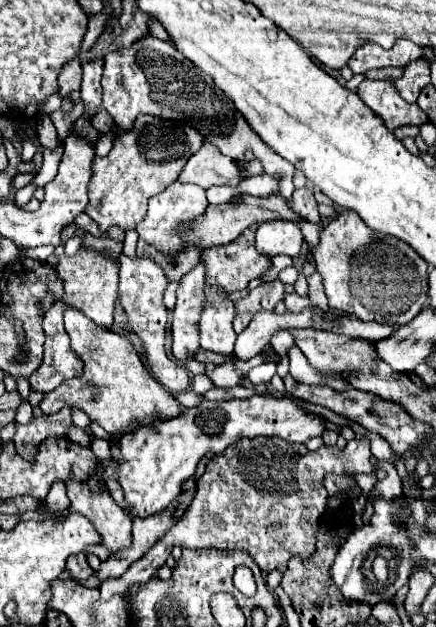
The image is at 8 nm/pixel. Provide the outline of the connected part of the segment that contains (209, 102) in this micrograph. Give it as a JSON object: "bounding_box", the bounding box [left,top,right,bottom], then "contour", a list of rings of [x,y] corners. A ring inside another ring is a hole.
{"bounding_box":[101,37,295,199],"contour":[[[145,37],[127,49],[121,47],[115,53],[107,53],[101,85],[103,109],[121,125],[123,131],[133,129],[133,121],[141,113],[167,121],[185,121],[187,125],[193,125],[207,141],[217,145],[223,155],[229,155],[237,163],[243,163],[243,153],[251,149],[263,163],[263,171],[267,175],[279,175],[279,191],[285,199],[291,199],[295,191],[293,165],[267,147],[235,109],[233,101],[229,101],[229,97],[213,85],[213,79],[207,73],[201,73],[201,69],[197,69],[189,59],[181,57],[173,45],[155,37]]]}

